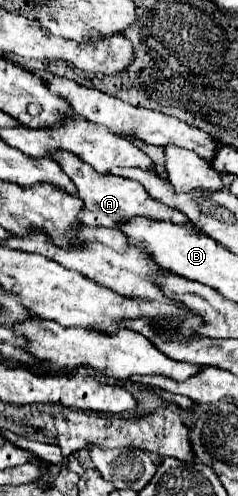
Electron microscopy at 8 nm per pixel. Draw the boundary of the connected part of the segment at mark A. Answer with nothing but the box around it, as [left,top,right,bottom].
[54,152,200,232]

